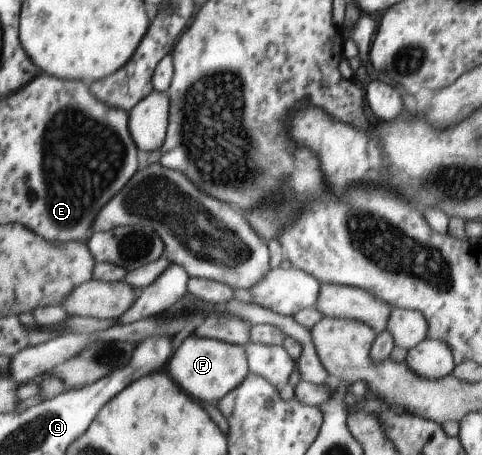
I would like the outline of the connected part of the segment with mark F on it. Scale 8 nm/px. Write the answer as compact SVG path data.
M195 334L189 335L182 342L167 366L168 373L187 394L197 398L197 401L213 404L217 404L225 394L239 386L249 373L242 344L234 345L217 339L201 338Z

